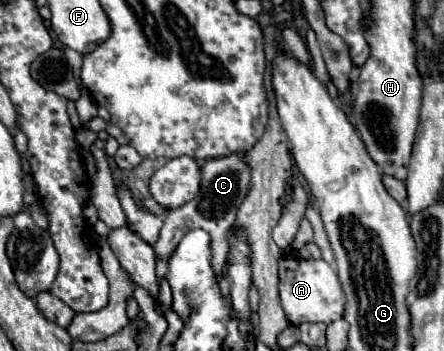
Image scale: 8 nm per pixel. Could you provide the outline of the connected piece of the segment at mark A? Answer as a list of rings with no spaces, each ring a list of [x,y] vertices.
[[[283,255],[281,265],[279,265],[279,295],[281,303],[285,309],[287,319],[293,325],[301,325],[305,321],[315,323],[331,323],[343,317],[345,313],[345,291],[341,287],[341,281],[337,277],[337,271],[325,263],[323,259],[319,261],[305,261],[293,255]]]

